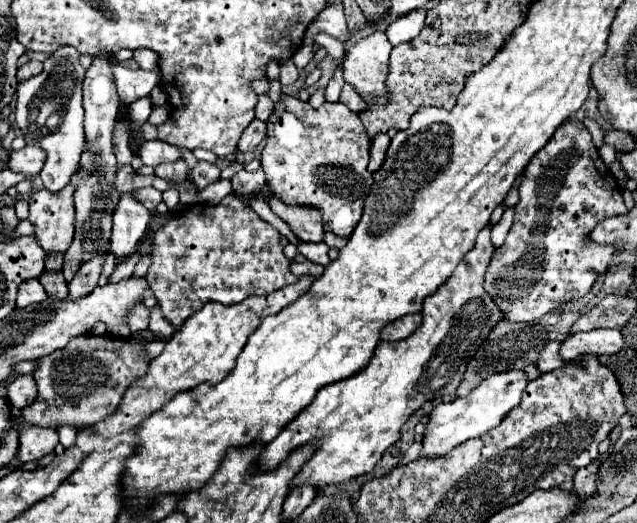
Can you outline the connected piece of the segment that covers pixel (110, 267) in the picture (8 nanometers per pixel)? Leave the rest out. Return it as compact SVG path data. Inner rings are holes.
M108 253L106 263L103 265L102 273L100 275L100 279L98 280L98 285L106 285L109 282L109 277L114 272L114 265L116 265L116 259L112 259L112 253Z

